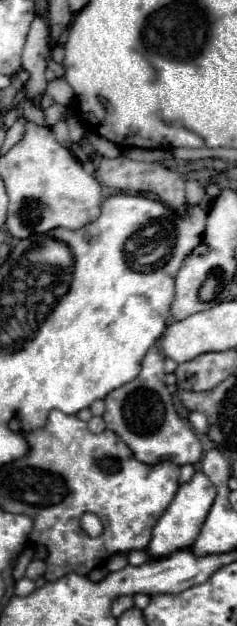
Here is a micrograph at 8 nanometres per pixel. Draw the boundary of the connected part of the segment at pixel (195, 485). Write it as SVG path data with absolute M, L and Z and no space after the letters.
M197 472L187 484L181 484L173 502L169 504L169 508L163 512L163 516L157 520L157 524L153 528L153 538L151 538L149 546L145 548L149 558L155 560L155 558L171 556L177 550L191 548L191 544L199 536L199 530L203 526L203 520L207 518L207 512L209 512L213 500L215 500L215 486L203 472Z

